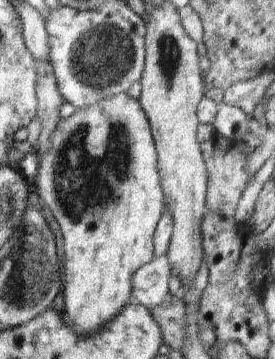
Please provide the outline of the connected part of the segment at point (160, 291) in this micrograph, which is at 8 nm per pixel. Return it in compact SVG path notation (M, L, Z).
M165 255L155 257L153 260L142 266L131 279L131 299L130 302L143 305L150 310L155 308L161 300L169 295L169 279L172 276L172 268Z

